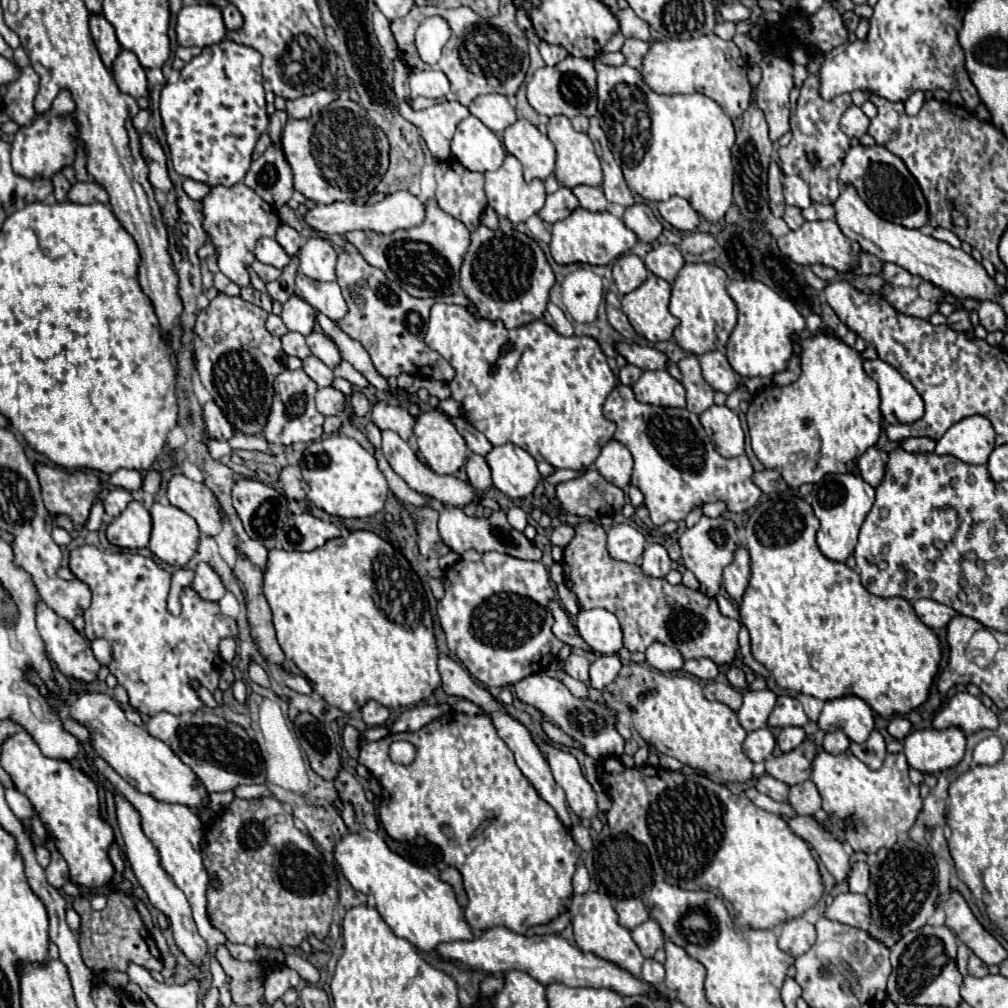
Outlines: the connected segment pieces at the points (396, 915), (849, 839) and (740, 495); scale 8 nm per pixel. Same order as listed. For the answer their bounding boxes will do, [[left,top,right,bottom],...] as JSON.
[[334,830,474,952],[812,750,922,854],[604,384,762,526]]

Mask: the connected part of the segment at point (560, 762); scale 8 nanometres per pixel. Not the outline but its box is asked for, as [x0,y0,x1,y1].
[532,734,598,818]

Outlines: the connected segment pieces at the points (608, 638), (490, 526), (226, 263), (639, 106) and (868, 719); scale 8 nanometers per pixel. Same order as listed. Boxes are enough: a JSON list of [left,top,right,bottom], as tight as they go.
[[576,608,622,654],[438,508,542,562],[202,184,280,286],[594,60,734,222],[818,696,874,744]]

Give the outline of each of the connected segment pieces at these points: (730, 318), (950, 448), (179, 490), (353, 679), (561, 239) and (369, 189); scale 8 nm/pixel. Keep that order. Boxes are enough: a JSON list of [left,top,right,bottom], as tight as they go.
[[670,264,736,356],[938,416,994,464],[166,474,222,536],[264,530,440,712],[550,208,638,266],[282,98,388,204]]

